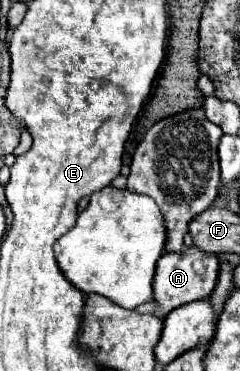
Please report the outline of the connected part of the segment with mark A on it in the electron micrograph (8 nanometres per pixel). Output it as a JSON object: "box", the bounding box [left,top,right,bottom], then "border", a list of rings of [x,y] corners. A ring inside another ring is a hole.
{"box":[153,245,219,317],"border":[[[195,245],[183,247],[181,253],[163,253],[161,259],[157,261],[157,271],[153,279],[153,293],[155,293],[153,299],[159,303],[155,315],[165,317],[175,307],[207,299],[207,295],[215,289],[213,281],[217,281],[217,275],[219,275],[219,257],[215,253],[205,253]]]}

